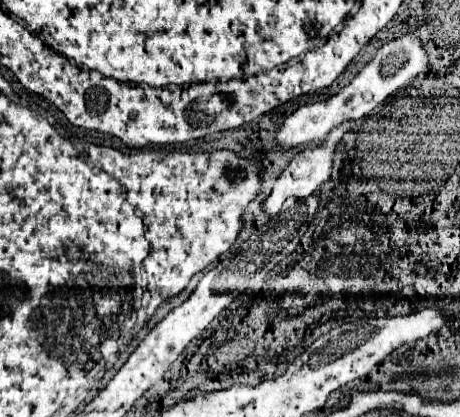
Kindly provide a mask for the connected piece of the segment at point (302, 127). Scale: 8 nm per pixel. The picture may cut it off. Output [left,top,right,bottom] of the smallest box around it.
[275,34,427,150]

